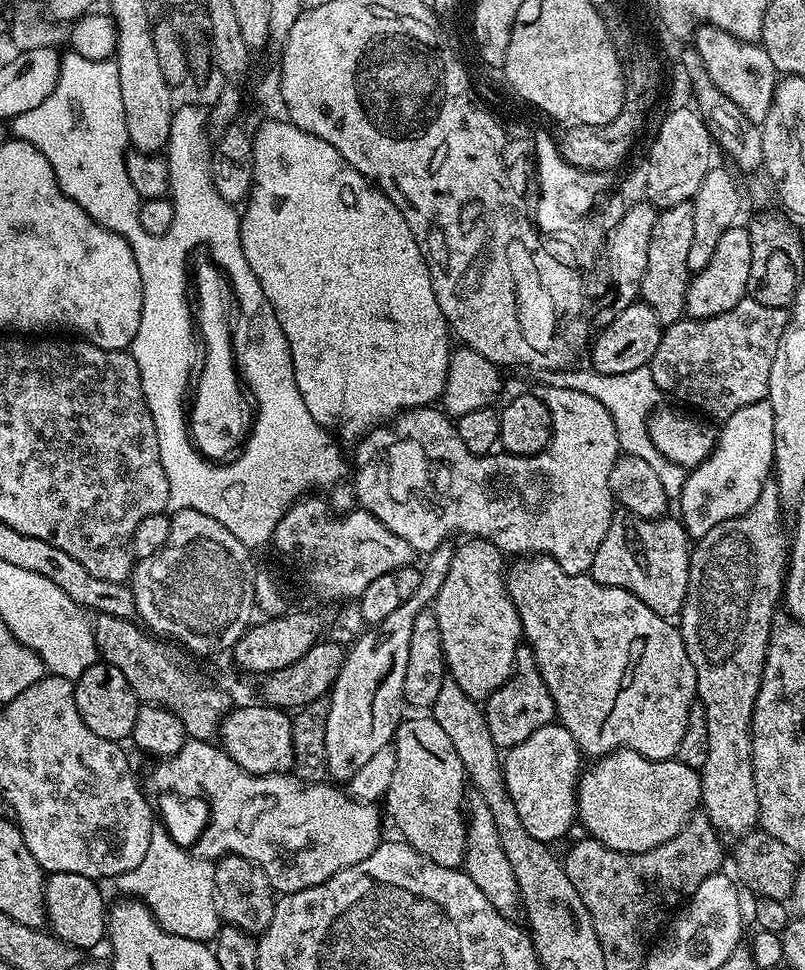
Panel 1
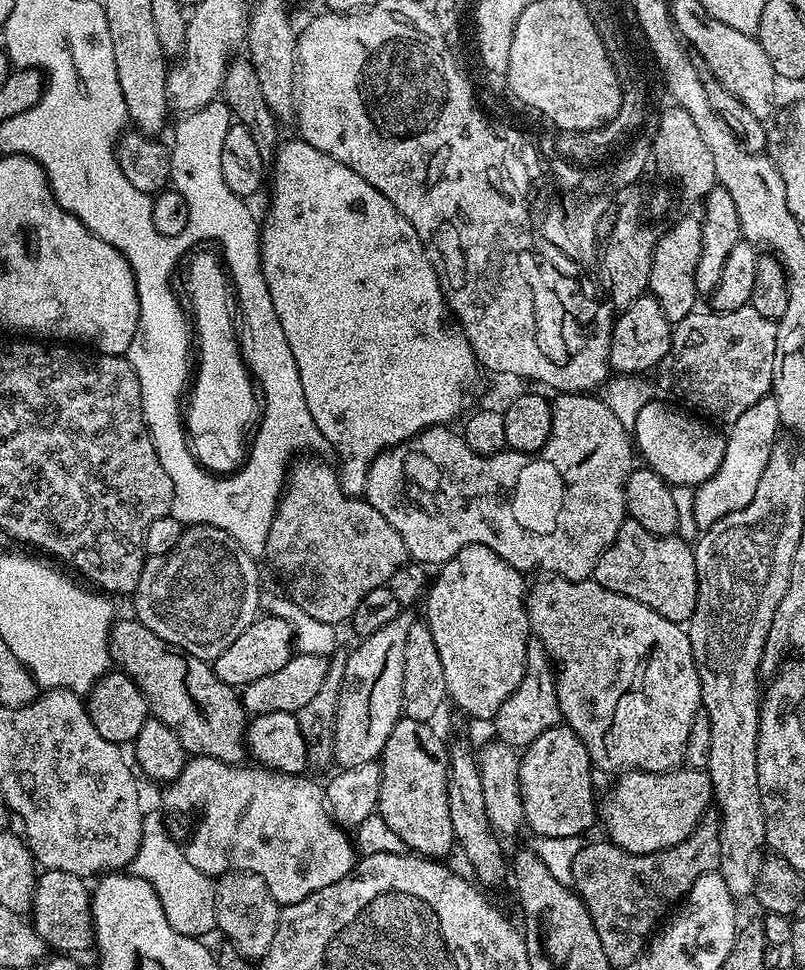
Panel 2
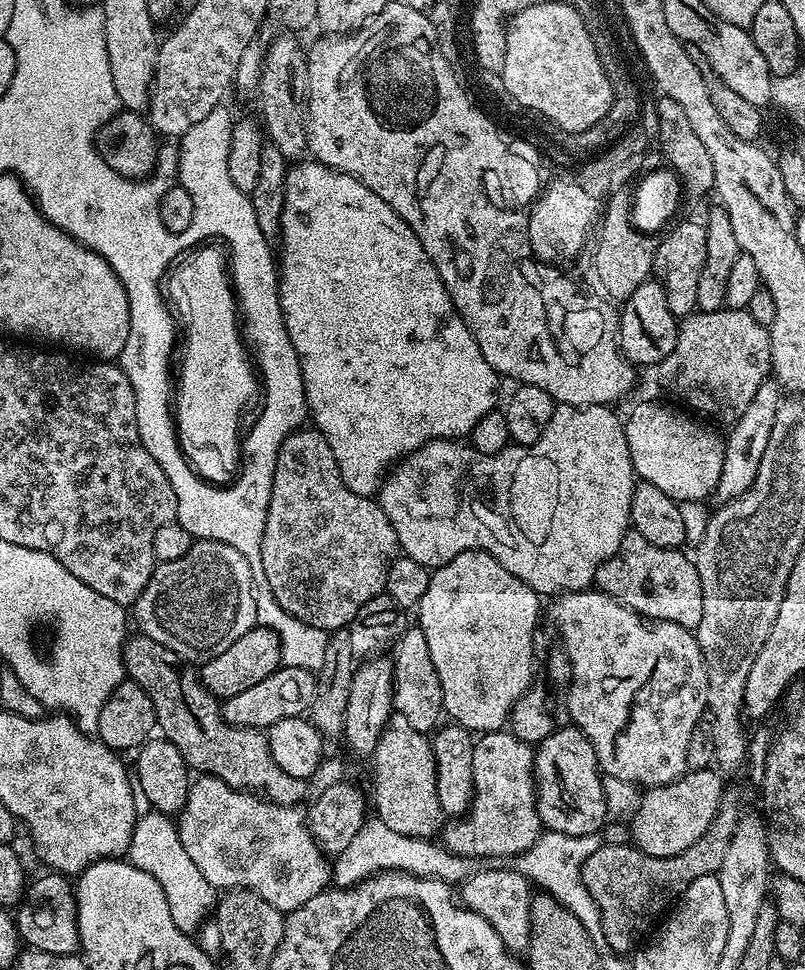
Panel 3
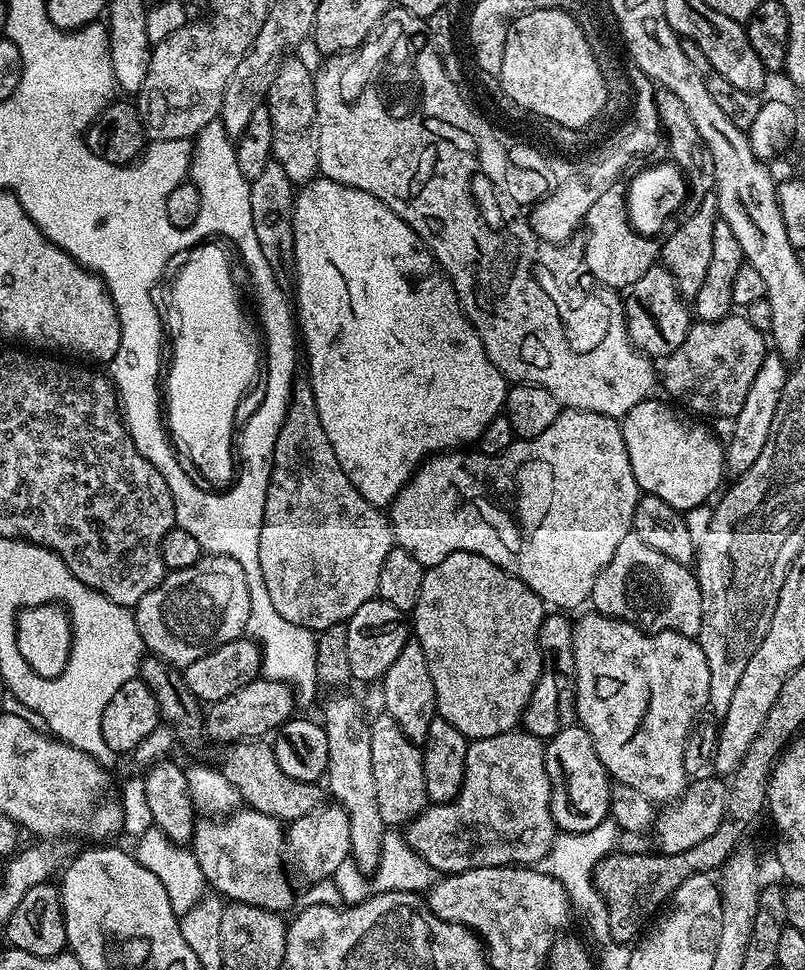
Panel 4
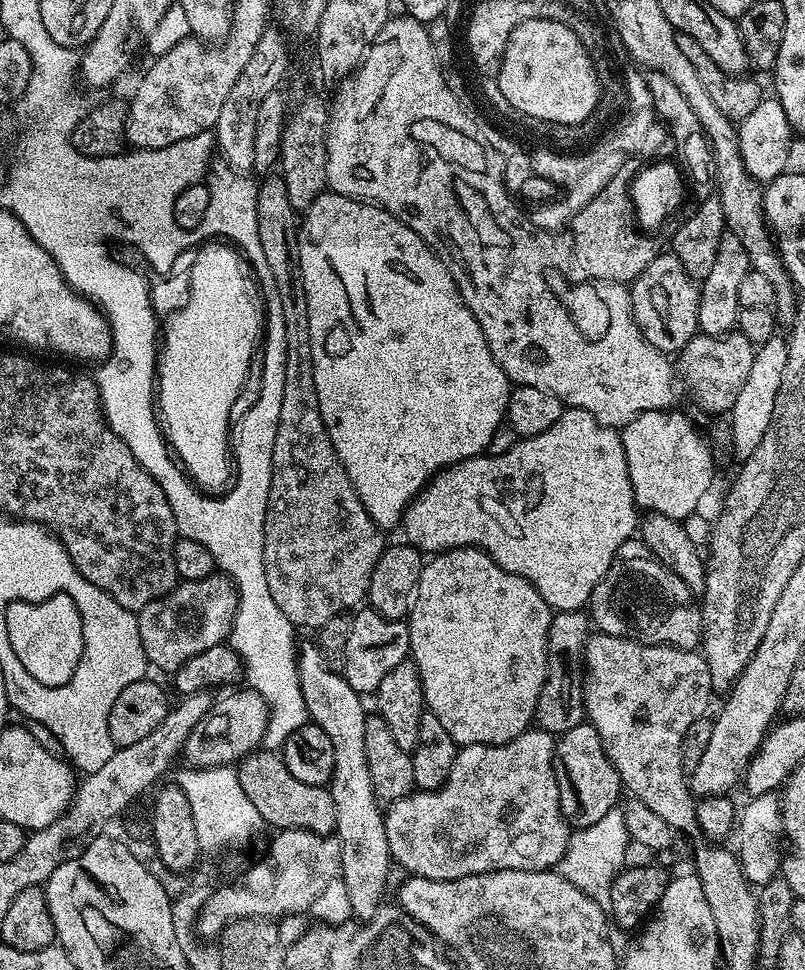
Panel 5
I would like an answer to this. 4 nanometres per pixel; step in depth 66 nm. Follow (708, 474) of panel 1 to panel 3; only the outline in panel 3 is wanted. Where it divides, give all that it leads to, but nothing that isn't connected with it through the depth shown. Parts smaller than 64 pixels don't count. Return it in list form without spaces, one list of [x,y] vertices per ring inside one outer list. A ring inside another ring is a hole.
[[[769,378],[762,386],[758,386],[758,394],[754,394],[754,402],[746,406],[746,414],[731,425],[732,432],[726,436],[725,458],[721,477],[715,488],[715,499],[727,502],[743,494],[754,482],[758,474],[758,462],[762,462],[762,454],[766,454],[766,442],[770,442],[770,426],[774,426],[776,410],[782,403],[782,389],[775,379]]]

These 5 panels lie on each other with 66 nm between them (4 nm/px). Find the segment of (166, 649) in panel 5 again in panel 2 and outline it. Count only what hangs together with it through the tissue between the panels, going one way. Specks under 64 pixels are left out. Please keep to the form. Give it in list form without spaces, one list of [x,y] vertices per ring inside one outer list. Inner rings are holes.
[[[194,524],[185,527],[181,531],[178,542],[175,544],[165,556],[150,556],[144,561],[144,568],[140,571],[138,578],[138,586],[134,593],[136,599],[135,619],[144,624],[150,630],[154,630],[154,634],[158,634],[158,638],[162,638],[166,643],[171,644],[173,648],[179,648],[180,651],[188,653],[188,655],[214,662],[230,647],[234,642],[234,638],[238,638],[238,634],[242,634],[242,630],[246,630],[246,626],[250,626],[258,619],[260,608],[260,572],[256,569],[257,561],[246,550],[242,550],[242,546],[238,542],[234,542],[234,538],[230,538],[230,534],[226,534],[226,530],[218,530],[209,524]]]

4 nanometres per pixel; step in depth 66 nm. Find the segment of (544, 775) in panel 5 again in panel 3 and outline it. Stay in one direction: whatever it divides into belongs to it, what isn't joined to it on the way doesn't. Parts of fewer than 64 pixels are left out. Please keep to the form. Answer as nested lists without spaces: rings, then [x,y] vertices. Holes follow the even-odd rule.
[[[507,730],[483,733],[473,743],[474,782],[472,783],[472,802],[466,818],[456,818],[445,823],[442,828],[442,844],[452,853],[460,856],[506,856],[516,857],[530,850],[542,833],[542,825],[536,809],[536,778],[532,771],[534,759],[533,745],[522,742],[522,738],[514,738]]]

